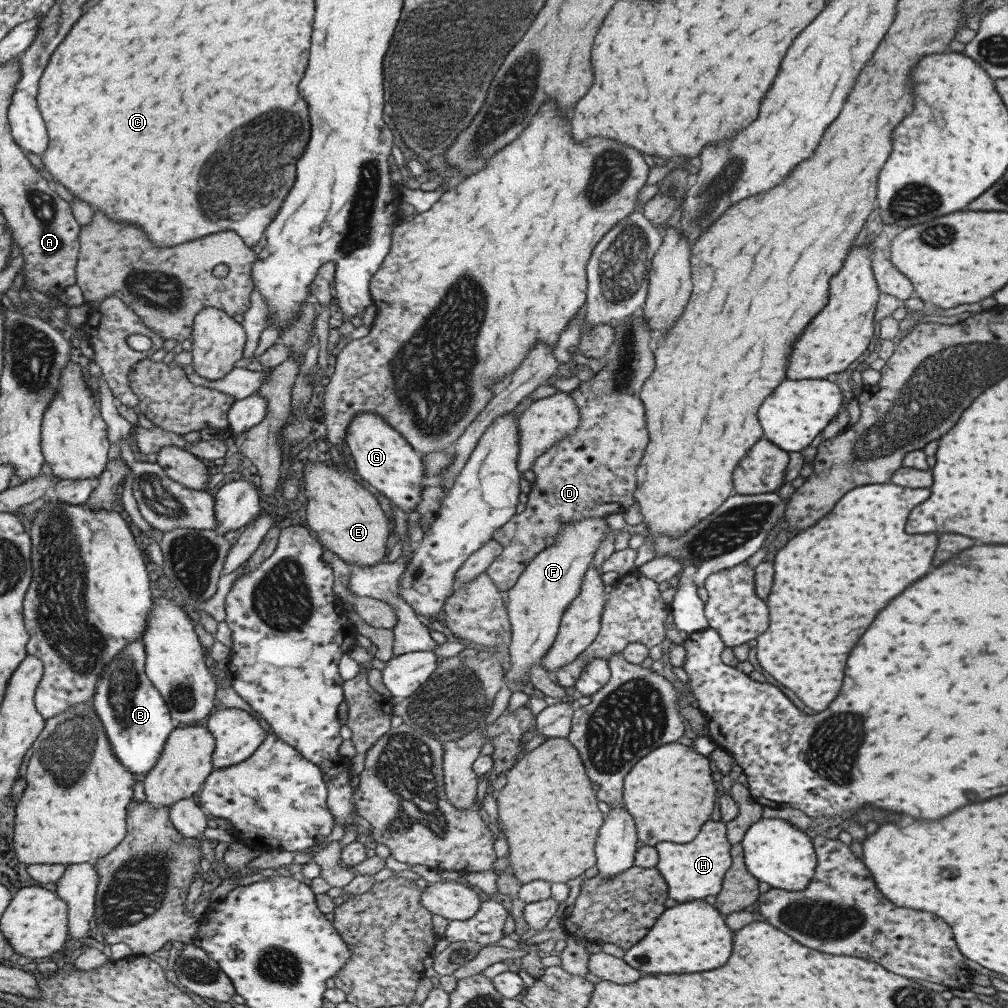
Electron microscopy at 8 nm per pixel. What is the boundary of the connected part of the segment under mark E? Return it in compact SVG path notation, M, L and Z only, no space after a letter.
M303 458L302 482L308 500L304 524L318 542L344 562L374 566L385 558L392 544L392 529L378 501L363 482L354 480L348 467L335 469L331 464Z

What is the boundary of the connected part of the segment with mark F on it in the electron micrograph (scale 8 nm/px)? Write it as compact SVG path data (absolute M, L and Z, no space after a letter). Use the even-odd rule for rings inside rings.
M604 517L572 521L559 532L556 542L538 553L521 572L516 584L508 591L507 613L512 636L509 646L511 665L506 680L526 683L529 668L541 664L541 658L555 641L564 611L580 594L584 575L609 532L614 531Z

